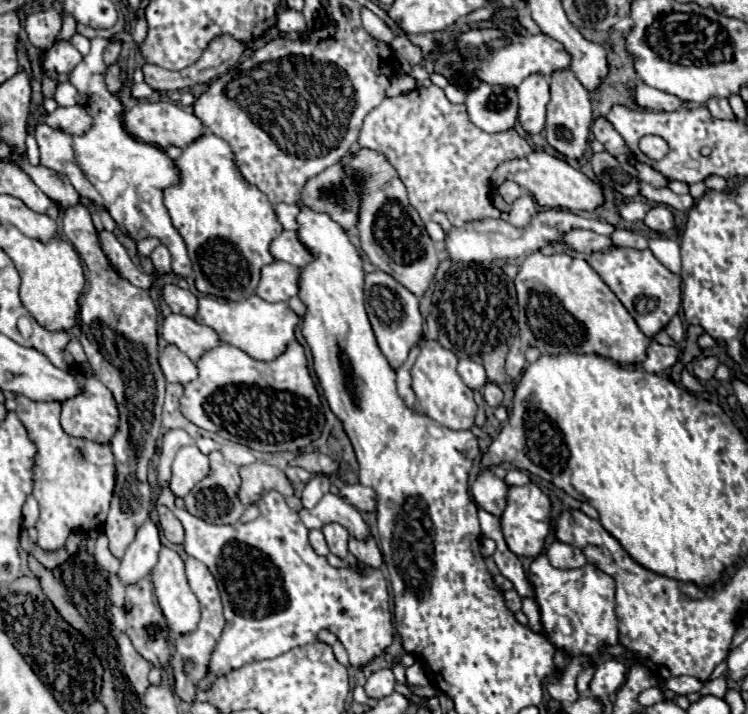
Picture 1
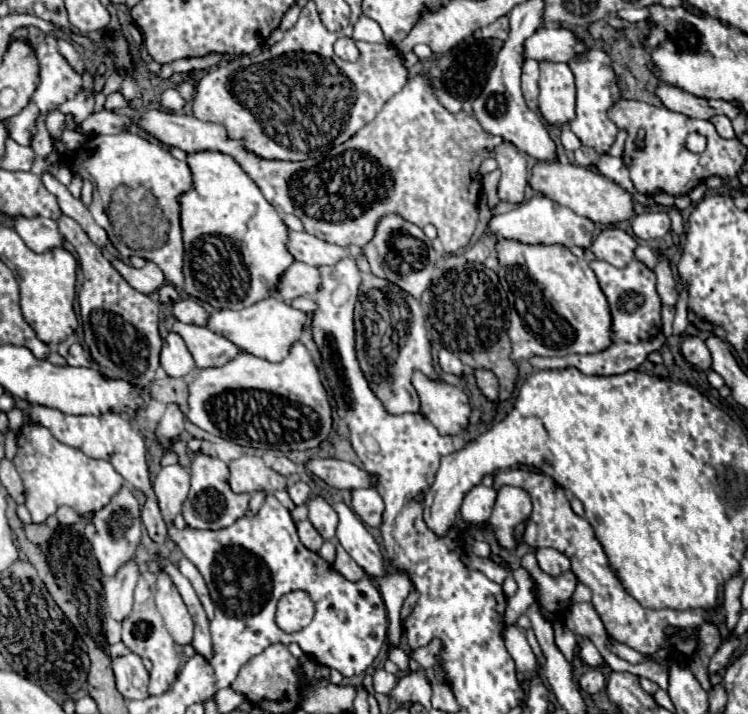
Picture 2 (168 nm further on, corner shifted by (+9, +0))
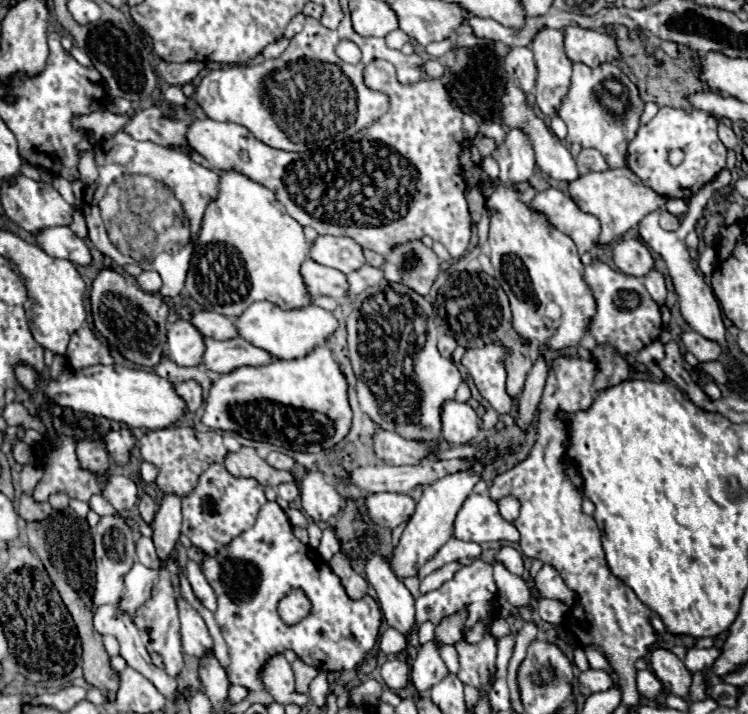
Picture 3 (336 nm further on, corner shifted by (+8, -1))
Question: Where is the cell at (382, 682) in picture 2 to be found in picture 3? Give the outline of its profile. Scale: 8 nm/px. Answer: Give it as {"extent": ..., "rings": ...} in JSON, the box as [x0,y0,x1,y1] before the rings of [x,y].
{"extent":[382,660,410,690],"rings":[[[388,660],[382,666],[382,678],[386,682],[388,688],[392,690],[400,690],[408,684],[410,678],[410,666],[404,660]]]}

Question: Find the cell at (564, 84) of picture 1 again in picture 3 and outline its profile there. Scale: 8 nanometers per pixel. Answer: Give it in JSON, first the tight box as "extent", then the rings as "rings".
{"extent":[530,28,572,116],"rings":[[[540,28],[530,44],[530,50],[534,52],[534,62],[538,68],[534,88],[536,104],[544,114],[554,116],[568,92],[572,76],[572,62],[564,52],[564,30]]]}

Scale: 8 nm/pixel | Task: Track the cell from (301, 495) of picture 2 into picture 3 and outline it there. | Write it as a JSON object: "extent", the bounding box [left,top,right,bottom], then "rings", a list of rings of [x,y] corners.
{"extent":[276,482,300,504],"rings":[[[292,482],[292,484],[280,484],[280,486],[276,488],[276,492],[278,492],[280,498],[284,498],[284,500],[290,502],[290,504],[294,504],[294,502],[298,500],[298,496],[300,496],[300,490],[298,490],[296,482]]]}

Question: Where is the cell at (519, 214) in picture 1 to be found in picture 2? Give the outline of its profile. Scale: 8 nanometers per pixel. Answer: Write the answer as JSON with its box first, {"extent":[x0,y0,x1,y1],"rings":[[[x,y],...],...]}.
{"extent":[495,141,527,203],"rings":[[[503,141],[495,149],[495,159],[501,169],[499,181],[499,197],[505,203],[523,203],[525,187],[527,187],[527,161],[517,151],[517,147],[509,141]]]}

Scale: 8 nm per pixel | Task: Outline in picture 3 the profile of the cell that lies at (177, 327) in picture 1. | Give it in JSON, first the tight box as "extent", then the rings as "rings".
{"extent":[202,336,276,374],"rings":[[[242,336],[226,342],[204,338],[204,342],[206,342],[206,352],[202,364],[214,374],[228,374],[240,366],[264,366],[276,360],[272,354],[252,346]]]}

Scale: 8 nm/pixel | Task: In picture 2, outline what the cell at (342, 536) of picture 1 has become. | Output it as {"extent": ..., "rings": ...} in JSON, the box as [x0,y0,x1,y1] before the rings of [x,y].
{"extent":[309,497,337,541],"rings":[[[313,497],[309,503],[309,521],[325,541],[331,541],[337,531],[337,513],[323,497]]]}

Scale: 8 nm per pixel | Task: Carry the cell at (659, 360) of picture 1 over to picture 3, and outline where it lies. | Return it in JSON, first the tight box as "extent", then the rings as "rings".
{"extent":[592,346,628,392],"rings":[[[596,346],[592,360],[598,364],[598,374],[594,378],[594,392],[602,392],[628,378],[628,362],[614,348]]]}

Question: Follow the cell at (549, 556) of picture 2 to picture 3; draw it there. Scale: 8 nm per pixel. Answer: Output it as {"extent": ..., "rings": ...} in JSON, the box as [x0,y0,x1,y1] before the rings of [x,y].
{"extent":[534,564,578,606],"rings":[[[546,564],[536,574],[534,584],[536,584],[536,590],[538,590],[538,598],[554,598],[554,600],[566,602],[568,606],[578,602],[578,596],[570,588],[566,588],[564,580],[560,578],[560,574],[550,564]]]}

